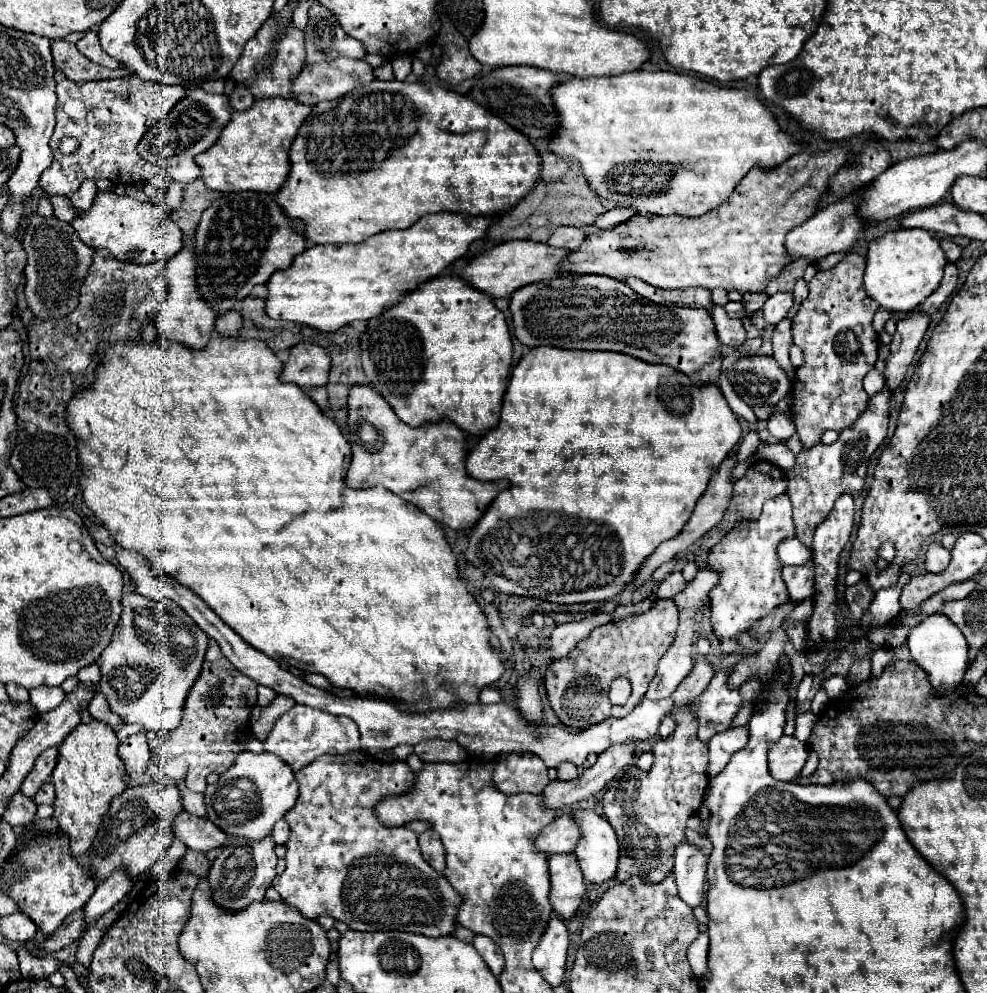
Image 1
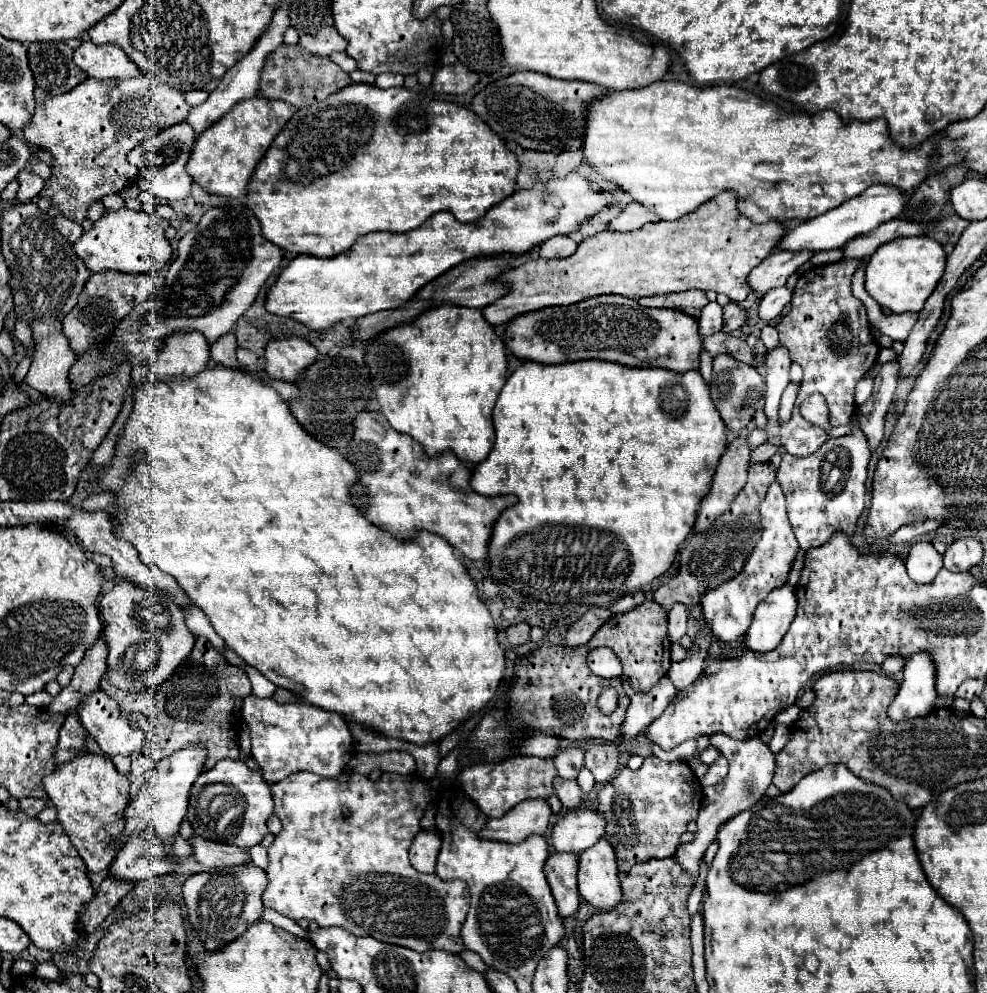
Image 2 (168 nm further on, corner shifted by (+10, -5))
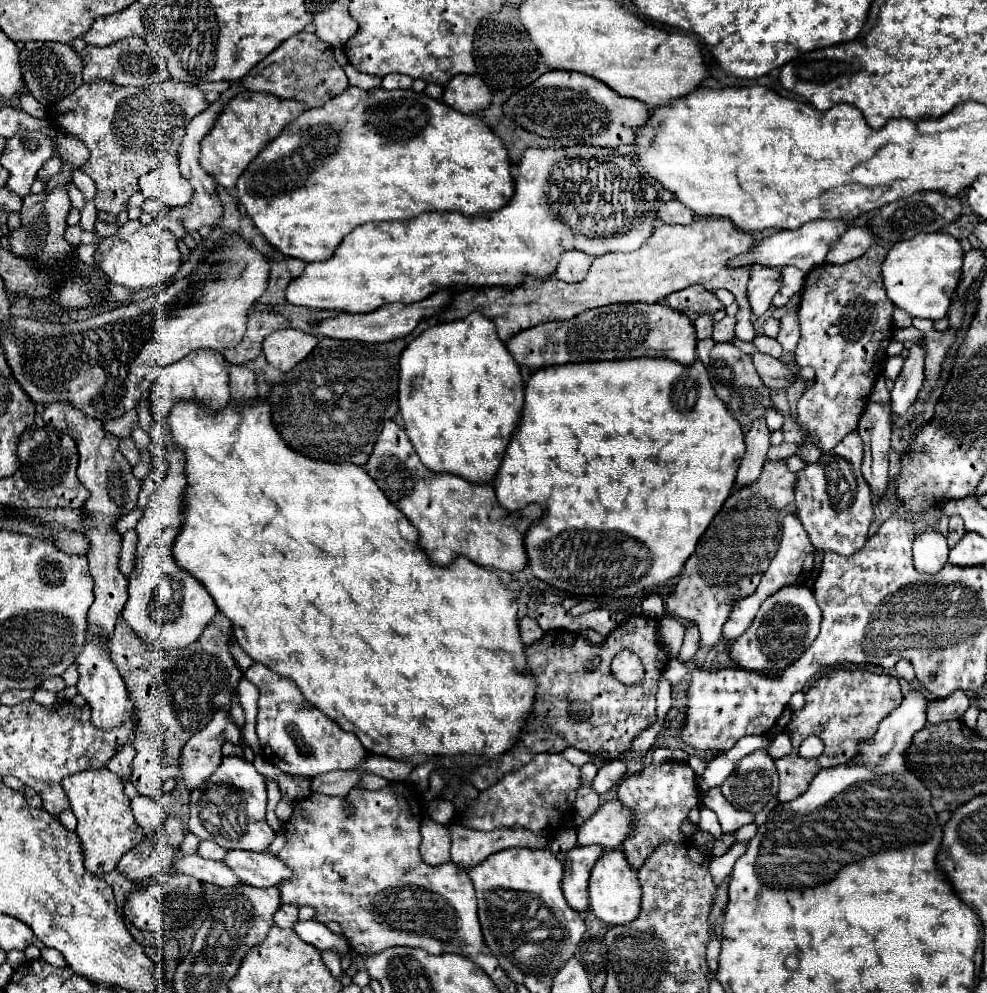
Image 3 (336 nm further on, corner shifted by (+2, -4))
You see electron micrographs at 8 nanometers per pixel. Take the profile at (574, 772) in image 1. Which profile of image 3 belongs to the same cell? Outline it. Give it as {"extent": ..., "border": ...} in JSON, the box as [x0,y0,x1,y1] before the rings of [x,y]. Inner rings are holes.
{"extent":[575,787,599,827],"border":[[[579,787],[575,809],[577,809],[575,821],[577,821],[577,827],[579,827],[583,821],[587,821],[599,809],[599,795],[591,787]]]}

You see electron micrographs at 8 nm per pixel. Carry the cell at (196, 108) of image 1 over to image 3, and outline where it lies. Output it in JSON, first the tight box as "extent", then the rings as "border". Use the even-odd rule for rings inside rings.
{"extent":[139,155,193,207],"border":[[[167,155],[163,165],[143,177],[139,177],[139,187],[145,199],[155,199],[167,207],[179,207],[189,201],[193,189],[191,183],[179,173],[177,159]]]}

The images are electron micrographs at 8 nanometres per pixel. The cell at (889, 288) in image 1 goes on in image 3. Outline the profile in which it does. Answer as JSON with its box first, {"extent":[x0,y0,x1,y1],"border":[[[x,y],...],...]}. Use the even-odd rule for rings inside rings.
{"extent":[883,233,965,321],"border":[[[927,233],[917,235],[911,241],[895,243],[883,263],[883,283],[887,297],[895,303],[895,307],[905,309],[913,317],[931,321],[943,319],[951,303],[951,293],[955,291],[961,277],[963,257],[965,253],[961,243],[949,233]]]}

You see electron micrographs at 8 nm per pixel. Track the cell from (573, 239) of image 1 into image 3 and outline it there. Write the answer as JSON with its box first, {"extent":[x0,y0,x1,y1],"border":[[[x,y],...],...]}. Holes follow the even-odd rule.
{"extent":[555,251,593,283],"border":[[[567,251],[567,253],[563,253],[563,257],[557,265],[555,277],[565,281],[565,283],[579,283],[585,279],[585,275],[591,267],[591,261],[593,261],[593,257],[587,253]]]}

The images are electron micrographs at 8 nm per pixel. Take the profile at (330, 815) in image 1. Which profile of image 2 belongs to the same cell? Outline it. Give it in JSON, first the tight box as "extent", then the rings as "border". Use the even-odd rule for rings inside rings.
{"extent":[263,772,469,954],"border":[[[295,772],[291,776],[287,776],[285,780],[281,780],[277,784],[271,784],[271,790],[273,790],[273,798],[275,798],[275,814],[279,816],[279,820],[283,824],[283,830],[281,830],[281,834],[275,836],[275,842],[269,846],[269,866],[265,870],[267,878],[269,878],[269,886],[263,892],[263,904],[267,908],[277,910],[279,914],[283,914],[283,916],[287,916],[291,920],[307,918],[307,920],[317,922],[321,928],[339,926],[339,928],[349,930],[355,936],[371,936],[371,938],[377,938],[381,942],[405,946],[405,948],[411,948],[411,950],[417,950],[417,952],[439,948],[439,950],[447,950],[447,952],[459,954],[465,948],[463,940],[459,938],[459,930],[461,930],[463,918],[465,918],[465,914],[469,910],[467,884],[459,882],[459,880],[443,882],[437,874],[421,874],[409,864],[409,858],[407,858],[409,842],[419,834],[421,816],[425,814],[425,808],[431,802],[431,786],[429,786],[427,780],[417,778],[417,776],[413,778],[413,776],[387,774],[387,772],[375,782],[369,780],[363,774],[351,774],[351,776],[341,776],[340,778],[323,778],[323,776],[317,776],[317,774],[311,774],[311,772]]]}

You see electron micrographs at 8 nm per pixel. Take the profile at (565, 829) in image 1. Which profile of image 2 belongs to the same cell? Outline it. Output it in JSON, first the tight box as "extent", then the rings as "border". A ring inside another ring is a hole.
{"extent":[551,808,605,852],"border":[[[575,808],[559,816],[551,830],[551,846],[555,852],[575,852],[591,848],[605,834],[605,820],[587,808]]]}

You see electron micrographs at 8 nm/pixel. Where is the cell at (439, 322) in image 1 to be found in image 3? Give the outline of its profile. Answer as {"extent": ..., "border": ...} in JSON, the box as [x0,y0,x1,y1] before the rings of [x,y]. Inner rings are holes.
{"extent":[399,313,525,485],"border":[[[471,313],[459,321],[433,325],[405,347],[399,367],[399,413],[423,465],[435,473],[453,473],[477,485],[491,483],[525,403],[519,365],[499,341],[493,321],[487,321],[481,313]]]}

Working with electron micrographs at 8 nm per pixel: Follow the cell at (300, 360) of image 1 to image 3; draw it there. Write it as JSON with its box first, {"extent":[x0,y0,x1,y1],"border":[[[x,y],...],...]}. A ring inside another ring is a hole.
{"extent":[263,329,317,373],"border":[[[281,329],[265,337],[263,353],[269,365],[285,373],[303,361],[303,357],[307,357],[315,345],[317,337],[311,333],[305,333],[301,329]]]}

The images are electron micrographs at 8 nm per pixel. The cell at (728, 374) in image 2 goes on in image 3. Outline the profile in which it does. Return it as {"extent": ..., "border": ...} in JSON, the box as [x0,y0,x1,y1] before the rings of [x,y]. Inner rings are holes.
{"extent":[707,343,771,425],"border":[[[715,343],[715,347],[711,349],[711,363],[707,369],[709,369],[709,377],[711,377],[711,383],[713,383],[717,397],[725,403],[729,413],[741,425],[749,425],[755,419],[761,419],[765,415],[765,411],[771,407],[769,389],[759,379],[755,365],[753,365],[753,359],[749,355],[745,355],[733,343]]]}

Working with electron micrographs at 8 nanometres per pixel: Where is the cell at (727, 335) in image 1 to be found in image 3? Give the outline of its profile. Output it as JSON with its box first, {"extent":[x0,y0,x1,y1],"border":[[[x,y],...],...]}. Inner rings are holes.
{"extent":[751,351,797,389],"border":[[[759,351],[753,353],[751,357],[755,361],[755,367],[757,367],[757,373],[759,373],[761,381],[769,389],[787,389],[795,383],[797,373],[791,367],[787,367],[783,361],[767,357],[765,353],[759,353]]]}

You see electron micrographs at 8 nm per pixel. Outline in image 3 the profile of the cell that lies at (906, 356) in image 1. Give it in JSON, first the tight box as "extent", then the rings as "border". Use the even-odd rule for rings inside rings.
{"extent":[857,403,891,499],"border":[[[867,403],[867,409],[861,415],[857,433],[863,439],[863,477],[871,487],[871,493],[879,499],[885,497],[889,475],[889,439],[891,439],[891,411],[889,405]]]}

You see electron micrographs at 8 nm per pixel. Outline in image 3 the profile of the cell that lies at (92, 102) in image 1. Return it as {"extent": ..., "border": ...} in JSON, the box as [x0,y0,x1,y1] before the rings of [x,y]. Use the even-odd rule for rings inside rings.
{"extent":[49,81,209,215],"border":[[[109,81],[81,85],[61,105],[51,105],[49,121],[75,133],[91,151],[91,161],[83,169],[97,185],[95,207],[119,215],[129,207],[129,197],[139,191],[137,179],[157,167],[165,155],[177,155],[185,125],[209,107],[205,93],[181,81],[163,81],[149,87],[121,87]]]}

